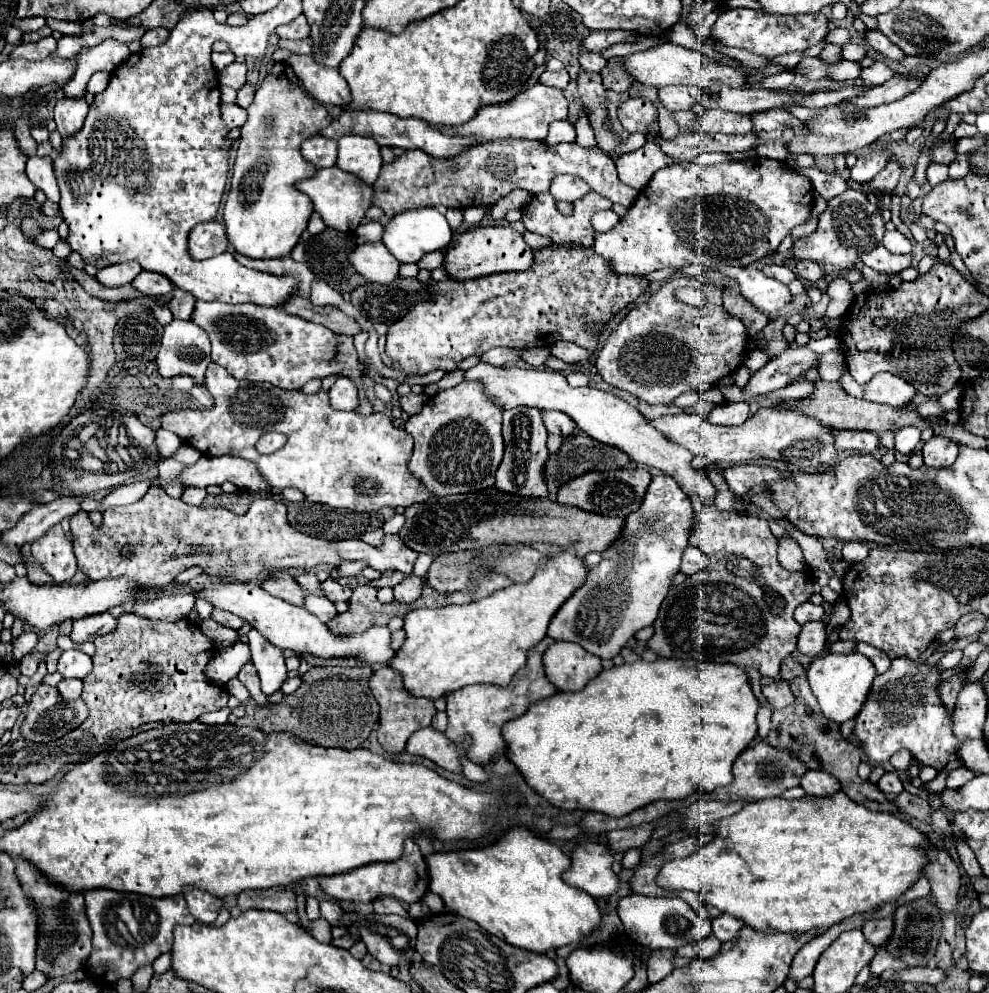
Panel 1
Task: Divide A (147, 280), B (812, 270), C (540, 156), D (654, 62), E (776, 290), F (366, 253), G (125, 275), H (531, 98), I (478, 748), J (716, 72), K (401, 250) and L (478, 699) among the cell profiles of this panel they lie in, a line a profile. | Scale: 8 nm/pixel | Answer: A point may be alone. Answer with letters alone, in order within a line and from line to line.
A
B
C
D J
E
F
G
H
I L
K

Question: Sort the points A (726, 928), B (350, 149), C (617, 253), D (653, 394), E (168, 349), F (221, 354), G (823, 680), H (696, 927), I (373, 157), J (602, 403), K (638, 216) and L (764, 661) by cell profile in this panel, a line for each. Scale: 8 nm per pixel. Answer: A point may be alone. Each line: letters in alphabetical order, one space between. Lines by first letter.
A
B I
C K
D
E
F
G
H
J
L

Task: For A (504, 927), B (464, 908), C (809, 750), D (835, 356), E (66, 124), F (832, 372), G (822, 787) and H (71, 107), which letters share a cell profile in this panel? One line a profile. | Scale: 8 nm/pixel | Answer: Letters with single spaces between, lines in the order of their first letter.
A B
C
D F
E H
G

